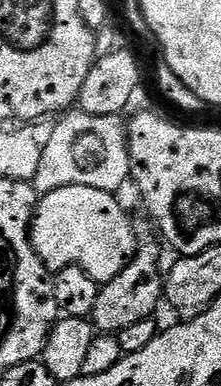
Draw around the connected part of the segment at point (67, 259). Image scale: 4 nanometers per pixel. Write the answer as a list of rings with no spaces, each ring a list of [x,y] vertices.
[[[74,185],[54,189],[54,193],[43,196],[37,202],[30,228],[32,248],[49,272],[81,267],[101,285],[114,281],[114,277],[122,273],[136,253],[138,238],[123,205],[116,198],[110,191]]]

